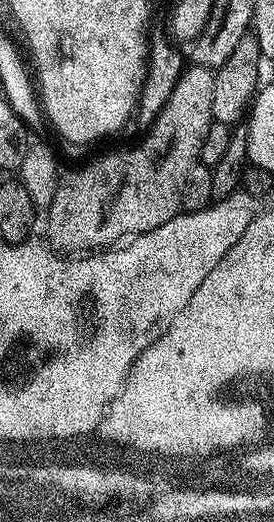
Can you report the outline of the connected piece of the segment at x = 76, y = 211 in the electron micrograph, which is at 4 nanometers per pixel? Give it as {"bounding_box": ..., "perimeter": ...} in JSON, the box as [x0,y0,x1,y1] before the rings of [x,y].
{"bounding_box":[46,64,215,255],"perimeter":[[[196,64],[183,68],[176,87],[172,87],[172,95],[168,95],[168,103],[164,103],[160,115],[156,115],[156,119],[145,130],[146,138],[135,149],[110,153],[107,157],[68,174],[67,177],[65,174],[59,180],[56,199],[52,199],[48,210],[50,218],[46,221],[47,227],[50,228],[48,241],[55,250],[78,255],[83,251],[114,247],[127,239],[141,237],[148,231],[156,231],[156,227],[168,223],[179,213],[182,209],[182,188],[185,180],[188,179],[192,167],[199,164],[198,156],[200,147],[204,147],[204,135],[208,135],[208,127],[215,122],[212,115],[214,75],[215,70]]]}

